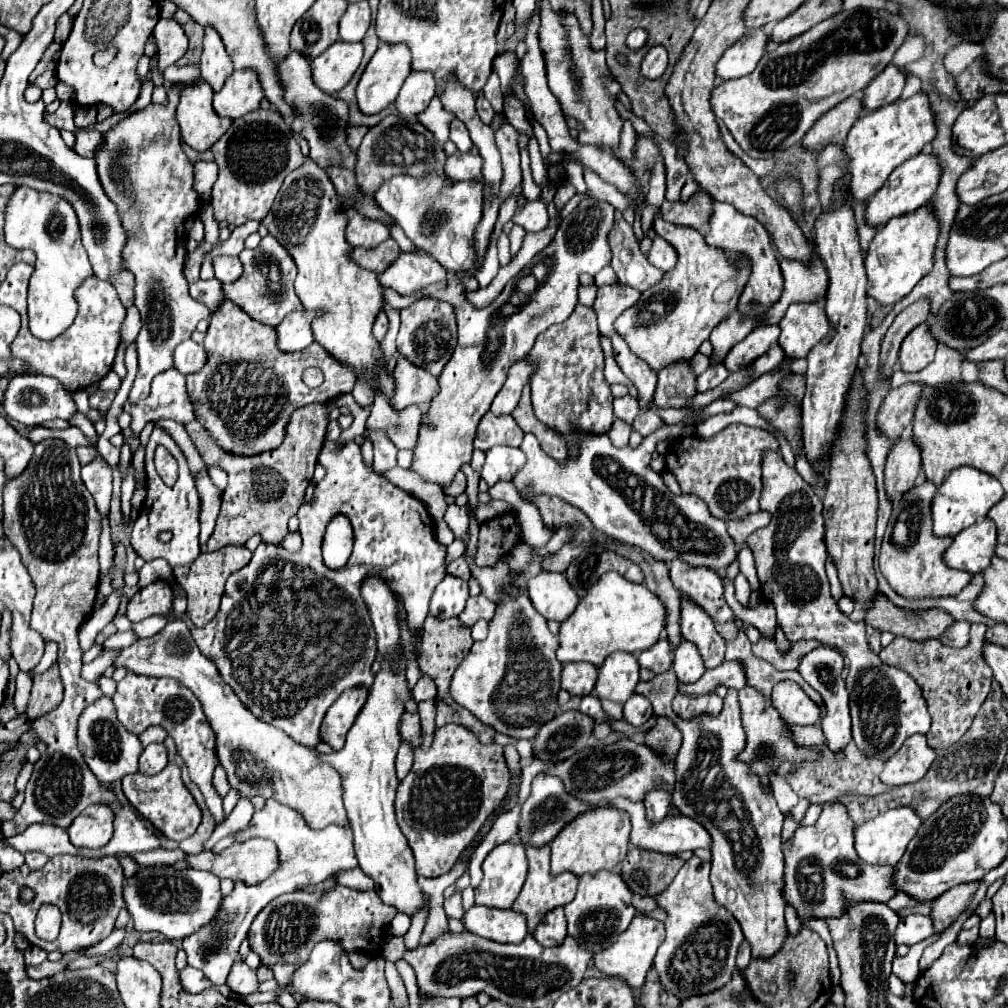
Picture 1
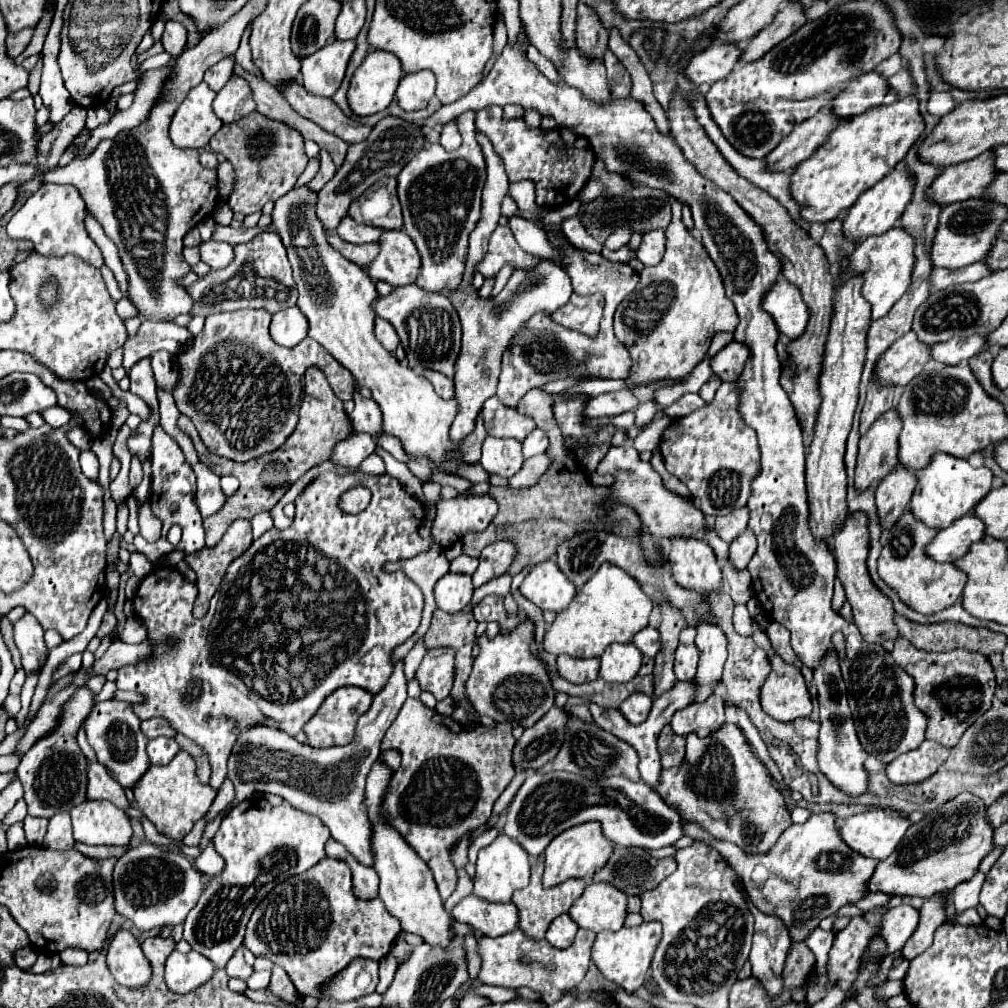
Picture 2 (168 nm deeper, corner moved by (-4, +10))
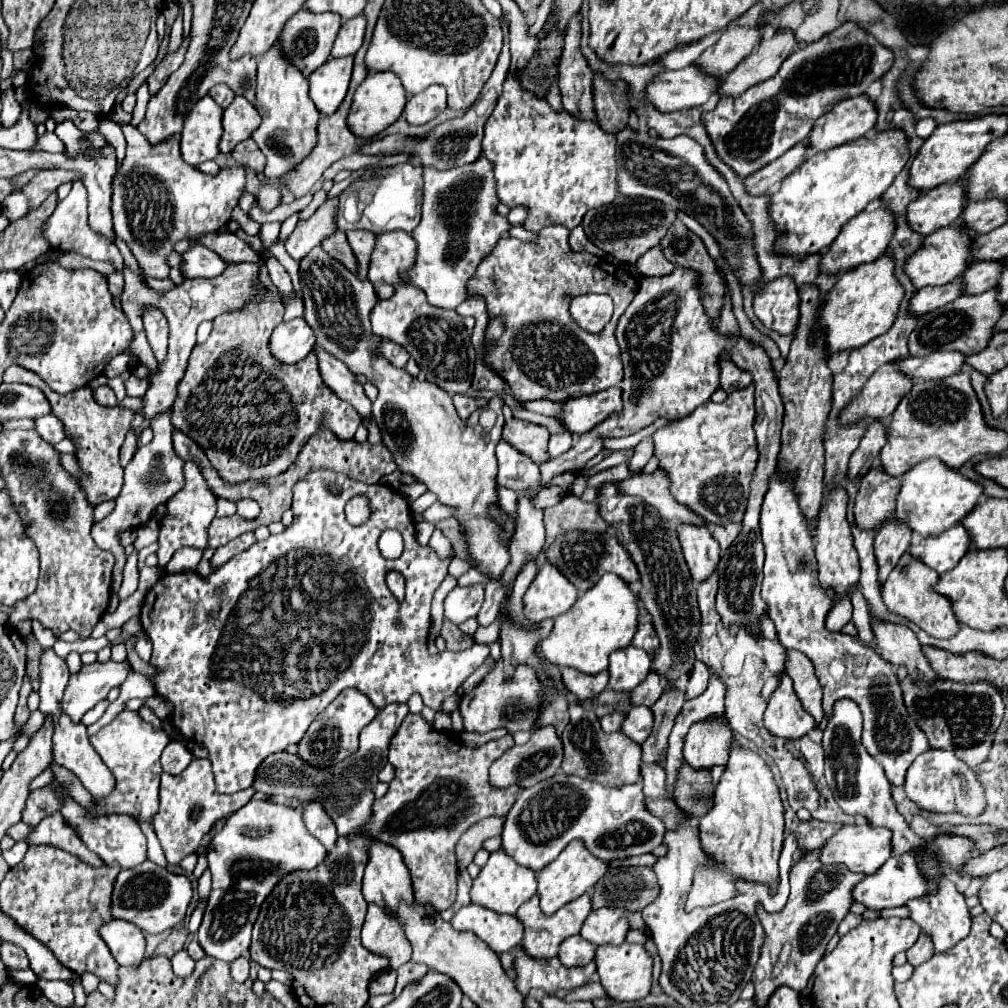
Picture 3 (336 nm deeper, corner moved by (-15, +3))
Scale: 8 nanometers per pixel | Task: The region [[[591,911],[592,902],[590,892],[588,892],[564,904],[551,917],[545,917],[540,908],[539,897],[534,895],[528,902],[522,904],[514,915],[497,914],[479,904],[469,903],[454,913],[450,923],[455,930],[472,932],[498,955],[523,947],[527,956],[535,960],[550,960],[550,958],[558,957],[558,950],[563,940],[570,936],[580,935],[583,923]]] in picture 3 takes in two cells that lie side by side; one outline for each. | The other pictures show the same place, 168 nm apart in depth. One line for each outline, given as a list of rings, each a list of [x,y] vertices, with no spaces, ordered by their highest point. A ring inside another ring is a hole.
[[[590,892],[581,895],[580,898],[564,904],[551,917],[545,917],[540,908],[539,897],[532,896],[528,902],[522,904],[517,913],[514,914],[523,923],[524,935],[520,947],[523,947],[527,956],[535,960],[550,960],[558,957],[558,950],[561,942],[570,936],[580,935],[580,930],[585,923],[585,919],[592,911]]]
[[[473,903],[458,909],[450,923],[455,930],[472,932],[498,955],[517,950],[524,935],[523,923],[515,915],[497,914]]]

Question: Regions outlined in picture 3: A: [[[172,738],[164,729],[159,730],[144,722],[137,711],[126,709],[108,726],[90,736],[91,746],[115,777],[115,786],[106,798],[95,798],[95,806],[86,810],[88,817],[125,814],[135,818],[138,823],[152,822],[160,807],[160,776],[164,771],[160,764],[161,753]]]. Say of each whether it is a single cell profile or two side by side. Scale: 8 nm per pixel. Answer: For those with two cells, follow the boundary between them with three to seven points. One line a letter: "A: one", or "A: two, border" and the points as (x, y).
A: one

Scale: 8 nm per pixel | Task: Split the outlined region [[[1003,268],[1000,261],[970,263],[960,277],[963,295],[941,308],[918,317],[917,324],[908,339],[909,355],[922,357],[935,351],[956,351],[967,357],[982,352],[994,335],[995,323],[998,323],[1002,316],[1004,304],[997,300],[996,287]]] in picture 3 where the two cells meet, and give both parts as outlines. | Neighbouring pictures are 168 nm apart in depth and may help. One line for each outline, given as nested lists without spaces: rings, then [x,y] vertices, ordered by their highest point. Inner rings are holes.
[[[1000,261],[970,263],[966,272],[963,272],[962,277],[960,277],[960,283],[963,285],[963,295],[975,295],[996,289],[1003,268]]]
[[[991,289],[975,295],[961,295],[953,302],[918,317],[908,339],[909,355],[922,357],[935,351],[956,351],[967,357],[982,352],[994,335],[995,323],[1002,316],[1004,304],[998,302],[997,294],[996,289]]]

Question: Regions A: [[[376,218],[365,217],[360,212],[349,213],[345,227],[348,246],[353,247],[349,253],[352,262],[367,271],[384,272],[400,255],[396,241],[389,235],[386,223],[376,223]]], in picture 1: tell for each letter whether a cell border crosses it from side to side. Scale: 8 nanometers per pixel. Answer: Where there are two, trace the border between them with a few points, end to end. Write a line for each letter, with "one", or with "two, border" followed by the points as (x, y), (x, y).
A: two, border (389, 238), (384, 239), (373, 247), (355, 246), (353, 248)

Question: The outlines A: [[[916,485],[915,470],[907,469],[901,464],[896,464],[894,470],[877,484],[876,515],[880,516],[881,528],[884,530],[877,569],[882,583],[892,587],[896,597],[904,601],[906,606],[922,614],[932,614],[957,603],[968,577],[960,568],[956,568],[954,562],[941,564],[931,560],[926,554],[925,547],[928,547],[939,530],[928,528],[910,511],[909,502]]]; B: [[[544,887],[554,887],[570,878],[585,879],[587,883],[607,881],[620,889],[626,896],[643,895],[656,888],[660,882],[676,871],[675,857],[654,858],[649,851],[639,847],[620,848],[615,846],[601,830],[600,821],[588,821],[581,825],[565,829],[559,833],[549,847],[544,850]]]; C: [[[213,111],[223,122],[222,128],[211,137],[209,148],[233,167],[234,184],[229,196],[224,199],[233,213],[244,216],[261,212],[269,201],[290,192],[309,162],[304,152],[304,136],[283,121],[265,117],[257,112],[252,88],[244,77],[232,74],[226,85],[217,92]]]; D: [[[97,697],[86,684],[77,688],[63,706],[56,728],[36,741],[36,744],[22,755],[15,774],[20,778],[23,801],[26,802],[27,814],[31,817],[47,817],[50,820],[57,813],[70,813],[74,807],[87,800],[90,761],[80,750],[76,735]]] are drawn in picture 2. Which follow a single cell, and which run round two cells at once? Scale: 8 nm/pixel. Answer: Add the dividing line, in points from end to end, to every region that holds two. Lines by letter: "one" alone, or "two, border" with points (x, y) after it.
A: two, border (908, 508), (897, 520), (884, 531)
B: two, border (615, 846), (608, 860), (592, 876), (592, 880)
C: two, border (256, 110), (252, 110), (238, 120), (223, 124)
D: one

